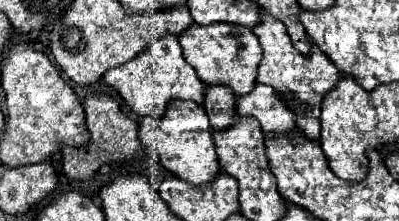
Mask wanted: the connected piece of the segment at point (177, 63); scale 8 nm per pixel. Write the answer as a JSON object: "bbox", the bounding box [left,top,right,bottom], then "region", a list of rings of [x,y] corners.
{"bbox":[102,34,204,118],"region":[[[164,34],[162,38],[154,40],[142,54],[124,62],[122,66],[110,68],[102,76],[102,80],[112,88],[116,88],[124,98],[124,102],[130,106],[130,110],[136,112],[138,116],[148,114],[158,118],[158,114],[162,116],[162,112],[166,110],[166,104],[174,98],[194,100],[198,104],[202,104],[204,100],[204,86],[202,82],[198,82],[194,68],[184,60],[182,46],[178,44],[178,38],[174,34]]]}

